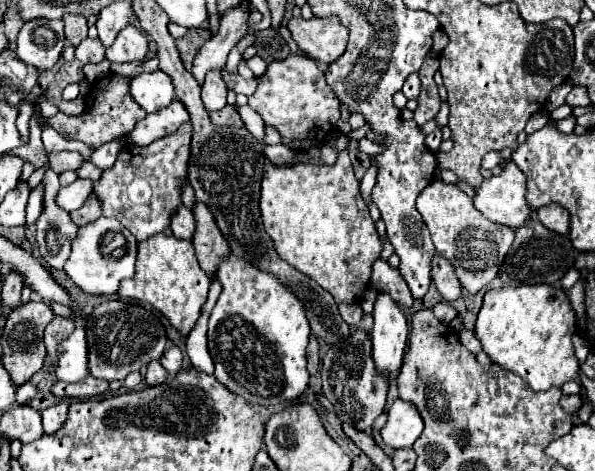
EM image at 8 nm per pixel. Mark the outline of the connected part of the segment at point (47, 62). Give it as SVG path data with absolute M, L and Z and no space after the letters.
M29 20L17 36L17 56L21 62L39 70L51 70L65 46L65 30L61 20Z

